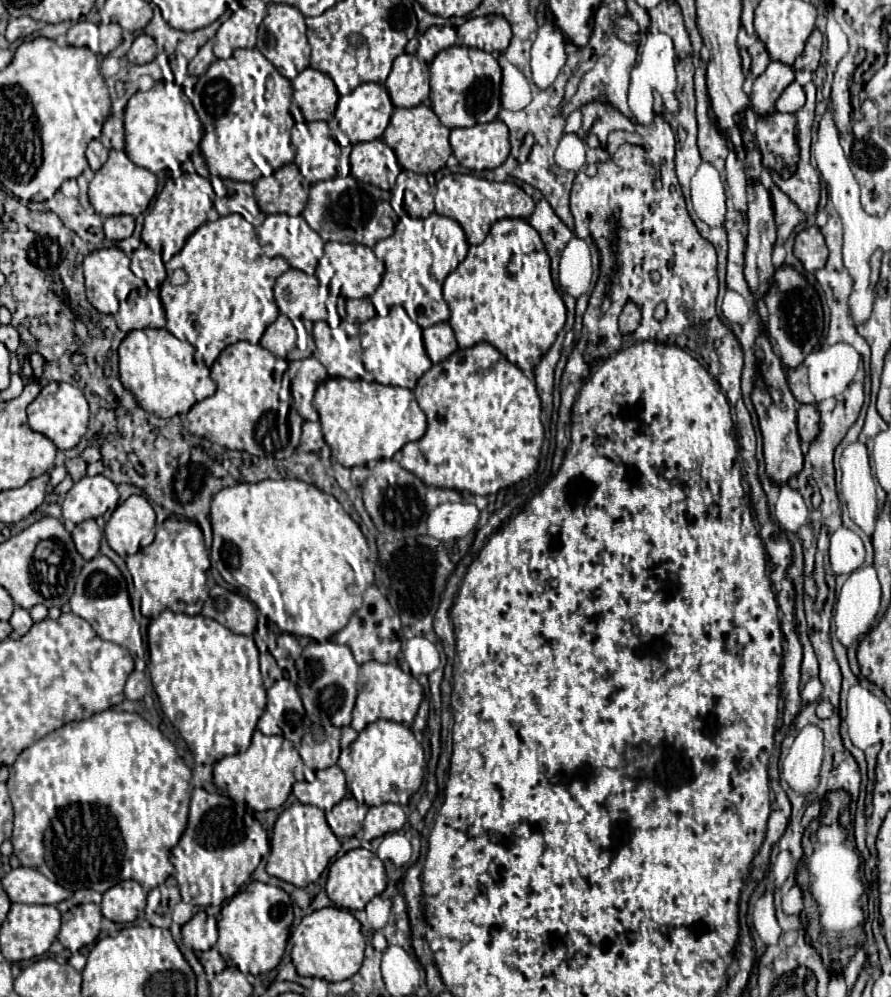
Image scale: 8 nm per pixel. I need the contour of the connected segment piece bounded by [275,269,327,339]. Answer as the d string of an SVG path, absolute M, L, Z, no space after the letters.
M299 269L285 271L275 283L275 303L283 315L287 315L297 333L305 339L307 329L303 325L305 319L319 321L327 317L325 307L319 307L317 301L319 281L315 275L307 275Z

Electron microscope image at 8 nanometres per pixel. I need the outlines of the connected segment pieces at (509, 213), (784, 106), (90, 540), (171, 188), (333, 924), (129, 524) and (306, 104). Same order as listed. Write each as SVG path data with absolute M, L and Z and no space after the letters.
M449 173L435 185L435 213L455 219L471 245L483 243L485 235L489 233L491 225L505 217L517 217L527 219L535 209L533 199L515 183L497 183L487 181L473 175L461 175L461 173Z
M791 83L781 97L775 101L775 111L779 113L795 113L805 105L805 91L799 83Z
M95 519L79 523L71 535L73 535L73 541L75 541L79 555L85 561L91 561L95 555L99 555L99 543L103 537L103 529L95 523Z
M183 173L177 179L169 179L145 217L141 232L142 241L163 257L163 263L167 263L183 249L191 233L207 221L207 213L213 209L213 197L215 193L209 179L203 179L197 173Z
M328 906L303 917L299 927L290 936L293 946L292 963L301 977L319 977L325 981L345 981L353 977L363 963L365 939L361 933L361 923L349 910Z
M131 495L121 503L105 525L109 547L129 557L155 539L155 511L143 495Z
M307 67L293 79L293 101L307 121L329 121L335 113L339 93L331 77Z

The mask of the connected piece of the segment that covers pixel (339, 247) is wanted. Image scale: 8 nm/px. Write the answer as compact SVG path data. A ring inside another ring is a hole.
M325 243L325 255L341 279L345 299L371 297L381 283L383 263L367 245L359 243Z

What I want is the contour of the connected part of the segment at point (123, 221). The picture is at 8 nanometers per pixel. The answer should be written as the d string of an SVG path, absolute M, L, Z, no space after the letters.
M115 215L105 219L105 237L111 241L121 241L131 237L135 229L135 219L131 215Z

